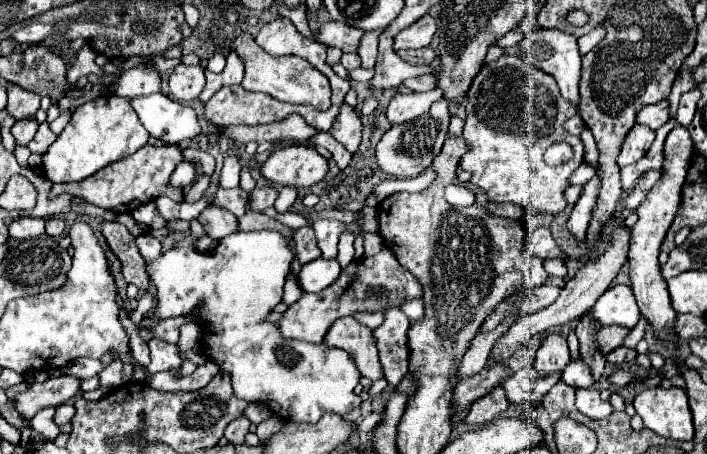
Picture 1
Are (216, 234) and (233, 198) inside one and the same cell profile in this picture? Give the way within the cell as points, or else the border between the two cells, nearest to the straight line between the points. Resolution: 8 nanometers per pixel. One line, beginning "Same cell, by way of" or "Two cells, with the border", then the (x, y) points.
Two cells, with the border (212, 203), (215, 206), (219, 206), (219, 208), (225, 208), (225, 210), (232, 212), (238, 219)

